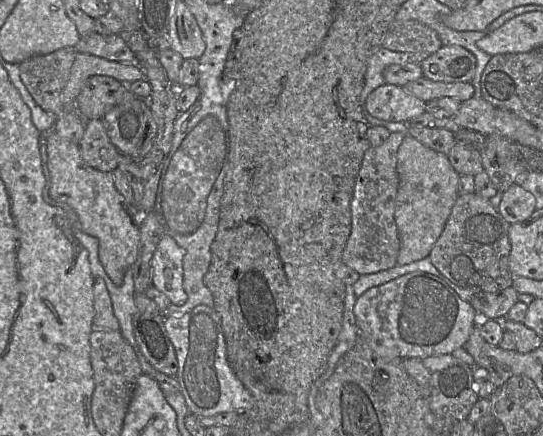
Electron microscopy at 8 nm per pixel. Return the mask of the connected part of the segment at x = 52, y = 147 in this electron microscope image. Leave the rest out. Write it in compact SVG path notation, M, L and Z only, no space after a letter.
M55 131L46 132L43 143L47 151L48 188L52 200L70 209L78 228L99 242L99 260L112 281L121 285L126 271L134 264L140 242L140 213L127 204L125 197L116 189L112 172L94 169L83 162L78 144L59 136Z

